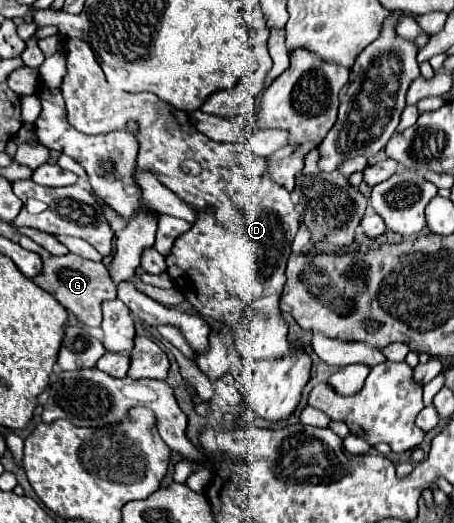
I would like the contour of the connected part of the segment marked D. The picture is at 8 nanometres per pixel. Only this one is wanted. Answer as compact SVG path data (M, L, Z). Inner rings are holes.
M66 40L66 68L68 72L62 82L66 120L84 134L100 134L100 126L116 126L116 120L136 120L136 138L140 142L138 168L152 172L166 188L188 202L188 206L198 208L198 220L188 232L174 240L174 246L166 256L166 272L174 280L176 288L186 296L186 300L202 318L222 322L234 332L234 348L244 360L252 362L286 356L290 352L288 322L282 318L278 304L286 282L286 262L290 256L290 246L300 226L300 214L296 212L290 194L282 186L274 184L266 174L262 174L266 168L266 160L254 156L242 144L222 144L206 138L190 124L190 116L186 112L176 110L150 92L130 94L112 90L104 78L100 64L96 62L92 48L84 40Z

